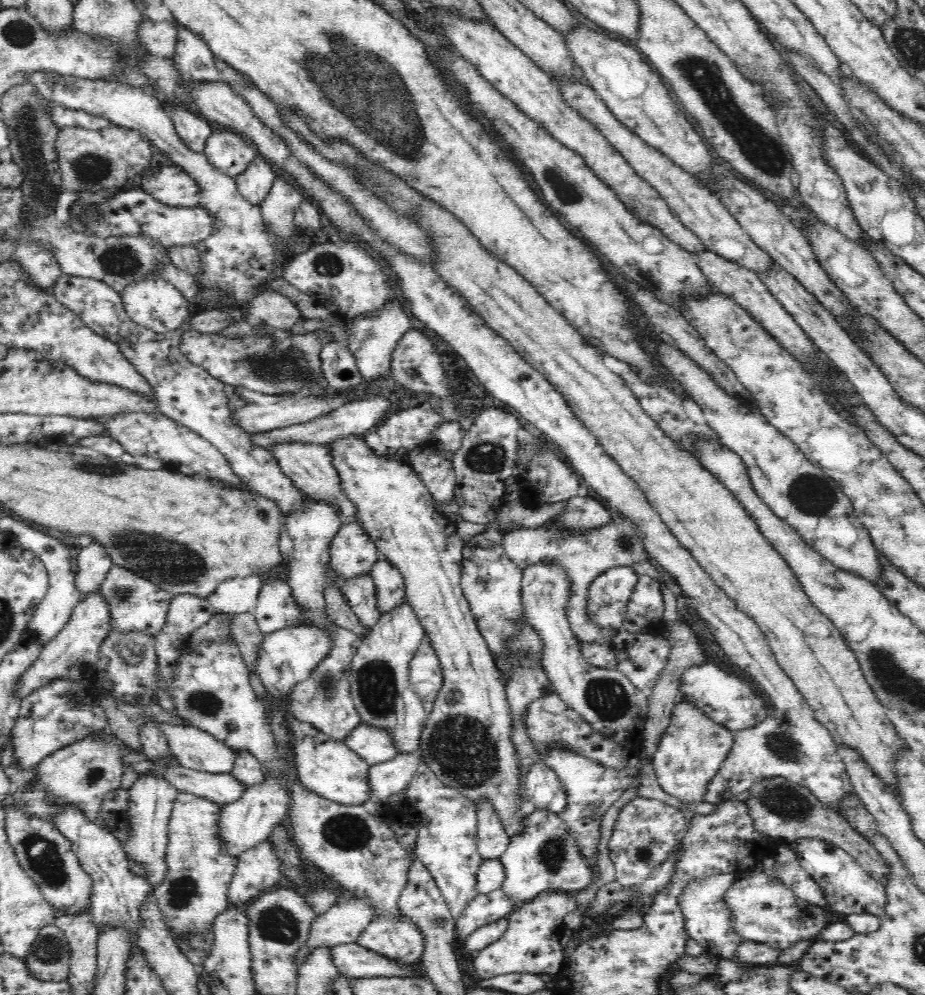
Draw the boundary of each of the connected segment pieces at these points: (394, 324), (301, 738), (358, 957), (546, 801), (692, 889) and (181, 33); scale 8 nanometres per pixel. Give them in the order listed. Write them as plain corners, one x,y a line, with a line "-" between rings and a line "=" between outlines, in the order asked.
391,290
393,294
393,300
390,300
388,305
385,305
380,311
376,313
366,313
364,315
359,315
355,317
350,326
350,338
346,342
352,355
356,357
357,367
365,378
366,382
369,380
374,380
374,378
382,378
383,376
388,376
391,372
391,362
393,358
394,350
402,338
402,334
410,328
410,318
406,315
402,304
399,302
399,298
396,297
395,293
=
290,716
287,727
294,748
293,768
301,784
322,799
346,806
362,806
374,800
370,787
370,766
345,743
316,730
312,725
=
357,942
335,946
331,953
338,972
348,979
420,976
420,962
402,964
=
539,760
531,767
526,776
524,797
526,797
526,801
534,803
535,808
550,810
556,815
562,814
568,805
568,794
556,772
=
717,874
701,881
690,881
682,901
681,909
689,937
700,942
705,948
705,953
719,959
735,959
740,943
744,941
744,938
733,929
732,911
726,905
726,894
733,888
736,878
735,874
=
175,23
178,29
176,48
174,52
174,64
182,75
185,84
196,81
218,81
219,73
214,64
214,53
211,48
192,30

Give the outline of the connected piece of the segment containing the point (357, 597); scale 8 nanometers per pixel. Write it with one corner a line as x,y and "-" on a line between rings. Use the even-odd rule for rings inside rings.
370,572
348,578
339,589
364,626
373,627
378,622
382,612
377,605
376,583

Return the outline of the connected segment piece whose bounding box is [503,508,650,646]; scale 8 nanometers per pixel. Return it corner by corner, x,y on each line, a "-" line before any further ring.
611,508
611,518
604,526
592,530
571,532
567,526
555,526
548,523
532,528
520,528
508,531
503,538
503,547
506,554
520,569
524,570
539,563
558,563
564,568
571,580
571,595
566,609
570,626
577,639
586,642
595,642
610,646
618,630
601,628
599,624
590,620
588,606
588,591
592,582
605,570
616,566
632,567
634,564
650,561
650,557
642,539
638,536
637,526
631,522
630,517
619,510

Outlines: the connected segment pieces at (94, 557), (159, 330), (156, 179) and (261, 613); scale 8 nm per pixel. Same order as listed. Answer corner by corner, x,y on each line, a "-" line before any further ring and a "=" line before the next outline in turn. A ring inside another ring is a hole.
94,540
92,544
80,549
77,559
76,588
81,594
99,591
113,565
110,555
106,553
106,548
=
155,274
148,275
148,278
126,288
121,298
128,317
135,324
153,330
157,334
165,334
180,328
190,316
189,303
183,294
=
164,166
158,172
148,172
135,185
168,206
198,206
201,197
196,179
178,166
=
280,578
264,579
254,615
264,634
311,622
305,608
297,604
291,586

